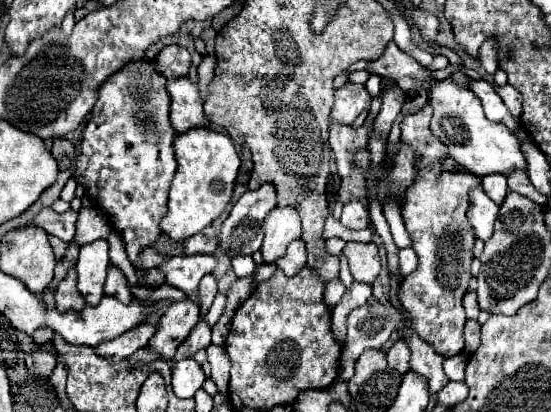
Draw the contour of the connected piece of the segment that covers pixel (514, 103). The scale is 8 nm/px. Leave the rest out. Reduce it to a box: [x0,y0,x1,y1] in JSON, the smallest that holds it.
[495,84,521,118]

